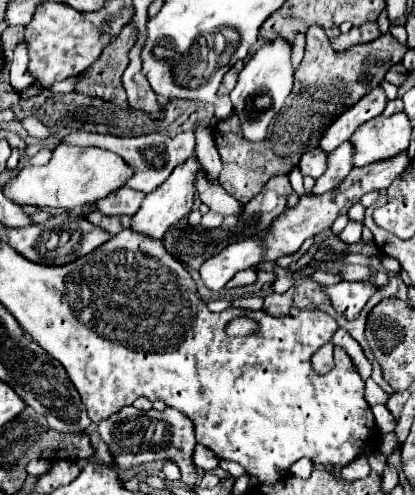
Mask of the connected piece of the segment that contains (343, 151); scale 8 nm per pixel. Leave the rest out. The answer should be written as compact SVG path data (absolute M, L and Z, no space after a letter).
M344 142L340 148L328 154L326 172L316 180L312 194L324 194L336 188L336 184L340 184L340 180L344 180L344 176L348 176L350 170L352 170L352 150L348 148L348 142Z

